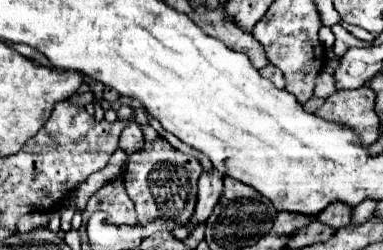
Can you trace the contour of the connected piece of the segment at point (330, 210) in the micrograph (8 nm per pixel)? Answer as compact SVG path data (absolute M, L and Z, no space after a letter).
M335 201L333 205L327 205L321 215L317 215L317 219L325 225L331 225L333 229L341 229L343 225L351 223L351 207L341 201Z

